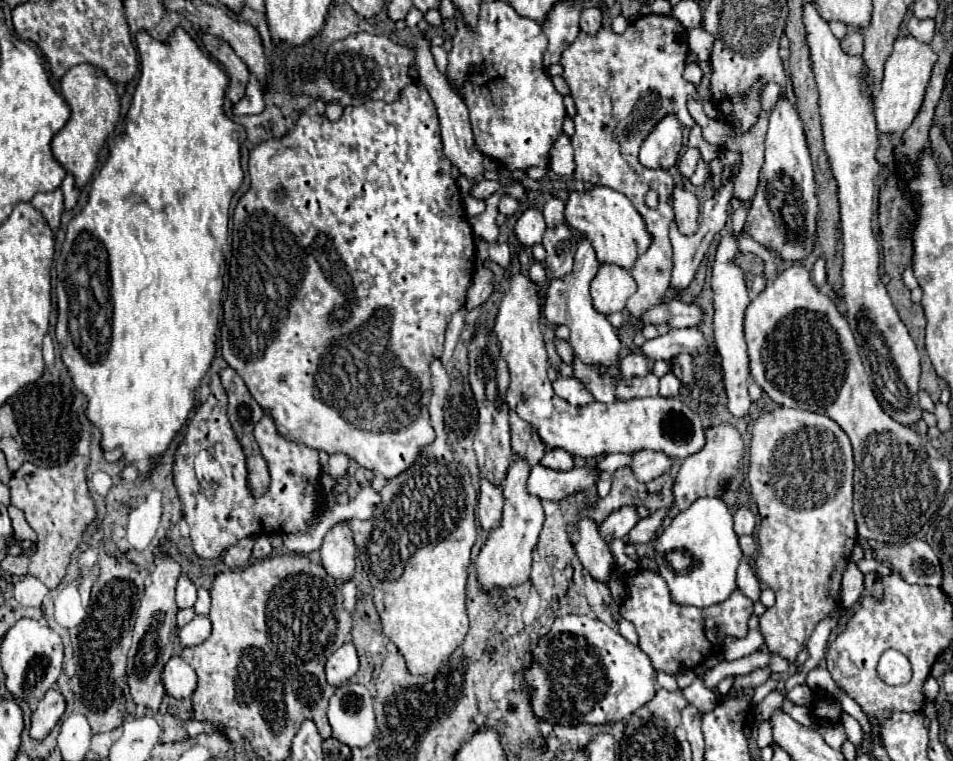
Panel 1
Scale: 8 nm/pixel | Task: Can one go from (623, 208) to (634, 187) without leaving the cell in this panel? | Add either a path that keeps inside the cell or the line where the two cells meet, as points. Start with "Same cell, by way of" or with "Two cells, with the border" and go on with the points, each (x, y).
Two cells, with the border (591, 186), (610, 187), (615, 191), (619, 191), (619, 193), (623, 193), (633, 203), (639, 215), (645, 221), (647, 233), (650, 233), (651, 237)

